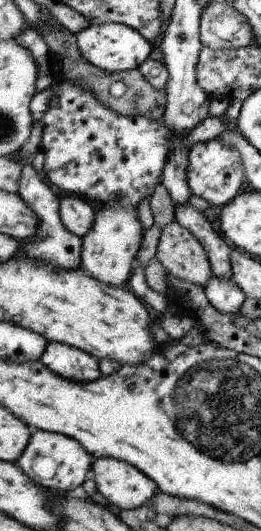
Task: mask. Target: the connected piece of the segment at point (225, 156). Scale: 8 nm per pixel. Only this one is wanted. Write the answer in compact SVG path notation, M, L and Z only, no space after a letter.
M219 138L199 142L188 151L187 183L193 195L198 195L210 205L227 205L243 185L244 163L240 153L226 146Z

